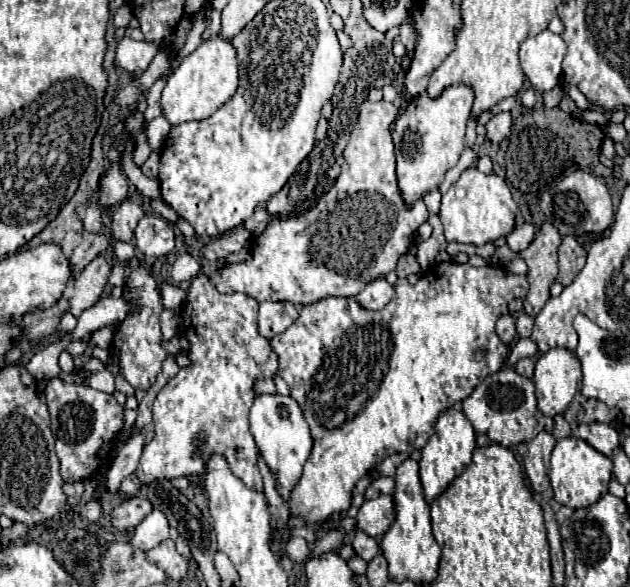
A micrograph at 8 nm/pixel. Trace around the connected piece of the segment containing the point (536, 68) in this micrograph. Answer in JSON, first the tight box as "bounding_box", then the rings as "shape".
{"bounding_box":[519,29,567,93],"shape":[[[549,29],[523,41],[519,65],[535,91],[543,93],[561,83],[561,61],[565,51],[567,45],[561,35],[555,35]]]}

